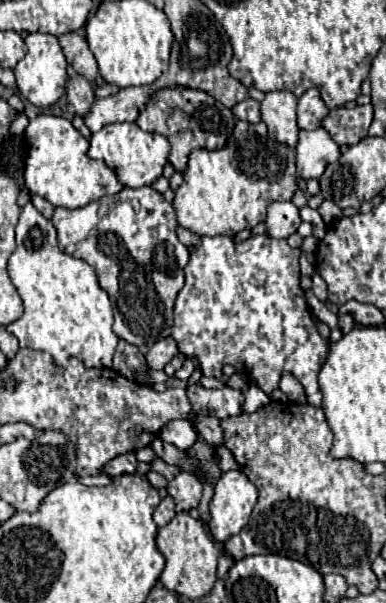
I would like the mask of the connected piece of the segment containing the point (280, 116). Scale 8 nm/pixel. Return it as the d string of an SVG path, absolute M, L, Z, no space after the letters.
M279 90L279 92L267 92L265 100L261 102L261 120L267 124L269 132L275 134L275 138L287 146L297 144L297 96L291 92Z

